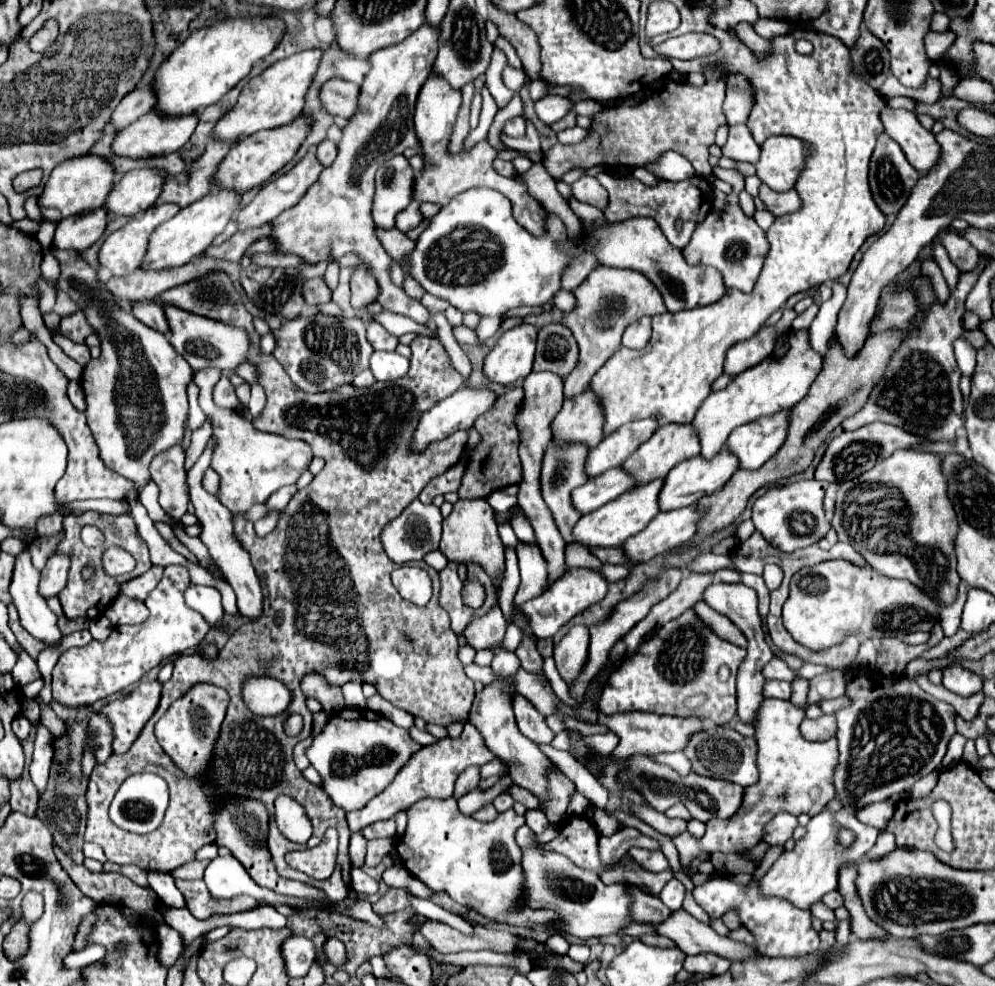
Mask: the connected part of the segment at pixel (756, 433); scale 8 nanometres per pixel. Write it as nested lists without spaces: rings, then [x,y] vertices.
[[[781,409],[771,417],[745,423],[729,435],[727,447],[737,455],[741,469],[757,469],[777,453],[787,437],[789,417],[791,411]]]

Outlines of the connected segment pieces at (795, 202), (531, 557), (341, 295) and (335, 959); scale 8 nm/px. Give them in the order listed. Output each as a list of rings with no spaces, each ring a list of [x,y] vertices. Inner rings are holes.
[[[761,185],[759,199],[765,203],[765,209],[773,217],[781,217],[785,213],[793,213],[799,209],[799,197],[797,197],[795,189],[785,191],[785,193],[773,193],[767,185]]]
[[[517,545],[519,569],[521,569],[521,585],[513,599],[513,605],[523,605],[525,601],[539,597],[547,585],[547,569],[545,559],[537,545]]]
[[[353,267],[349,269],[341,269],[341,281],[339,281],[339,287],[333,291],[333,297],[331,301],[337,303],[343,311],[349,309],[349,277],[353,273]]]
[[[329,939],[325,943],[325,955],[335,967],[341,967],[345,963],[345,947],[343,947],[343,943],[337,941],[337,939]]]

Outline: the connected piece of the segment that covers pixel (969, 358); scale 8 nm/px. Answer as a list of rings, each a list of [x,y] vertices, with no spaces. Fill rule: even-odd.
[[[959,337],[953,341],[953,349],[955,349],[955,359],[961,373],[971,377],[975,369],[975,347],[965,337]]]

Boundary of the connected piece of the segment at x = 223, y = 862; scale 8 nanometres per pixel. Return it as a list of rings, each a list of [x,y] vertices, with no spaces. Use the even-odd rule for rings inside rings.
[[[219,857],[219,861],[211,861],[205,869],[205,883],[213,897],[231,899],[235,895],[251,895],[255,899],[265,899],[269,905],[273,903],[291,903],[291,905],[307,905],[307,907],[321,907],[315,901],[293,901],[289,897],[277,897],[269,893],[269,889],[261,889],[249,873],[245,873],[243,865],[233,857]]]

